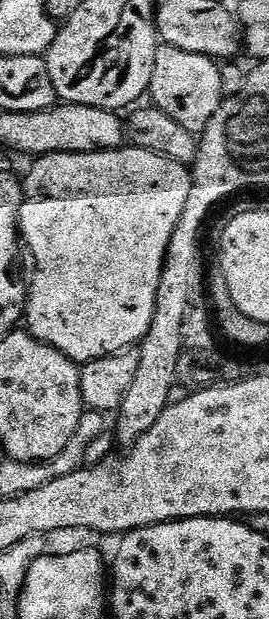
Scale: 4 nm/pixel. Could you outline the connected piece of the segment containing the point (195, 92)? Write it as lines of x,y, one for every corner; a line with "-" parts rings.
159,45
148,91
149,101
157,109
168,112
176,124
198,136
206,129
208,120
216,116
216,108
220,108
223,97
220,66
215,59
196,52
184,52
184,48

